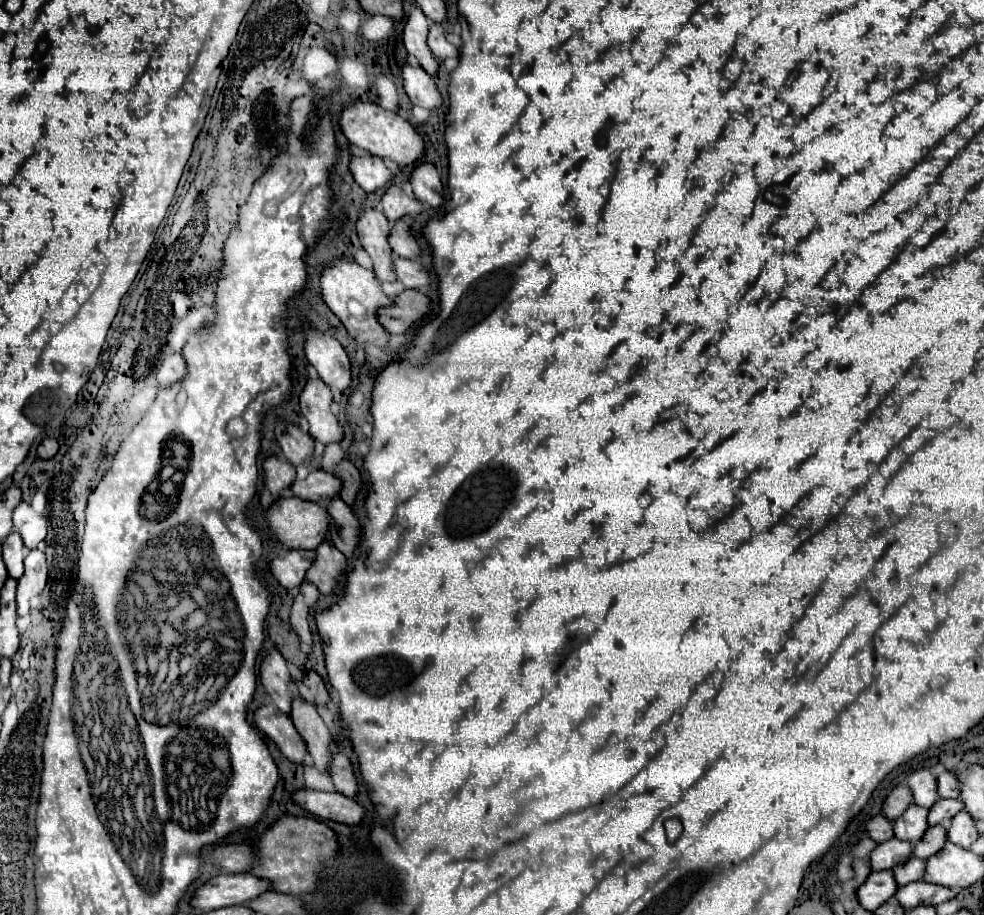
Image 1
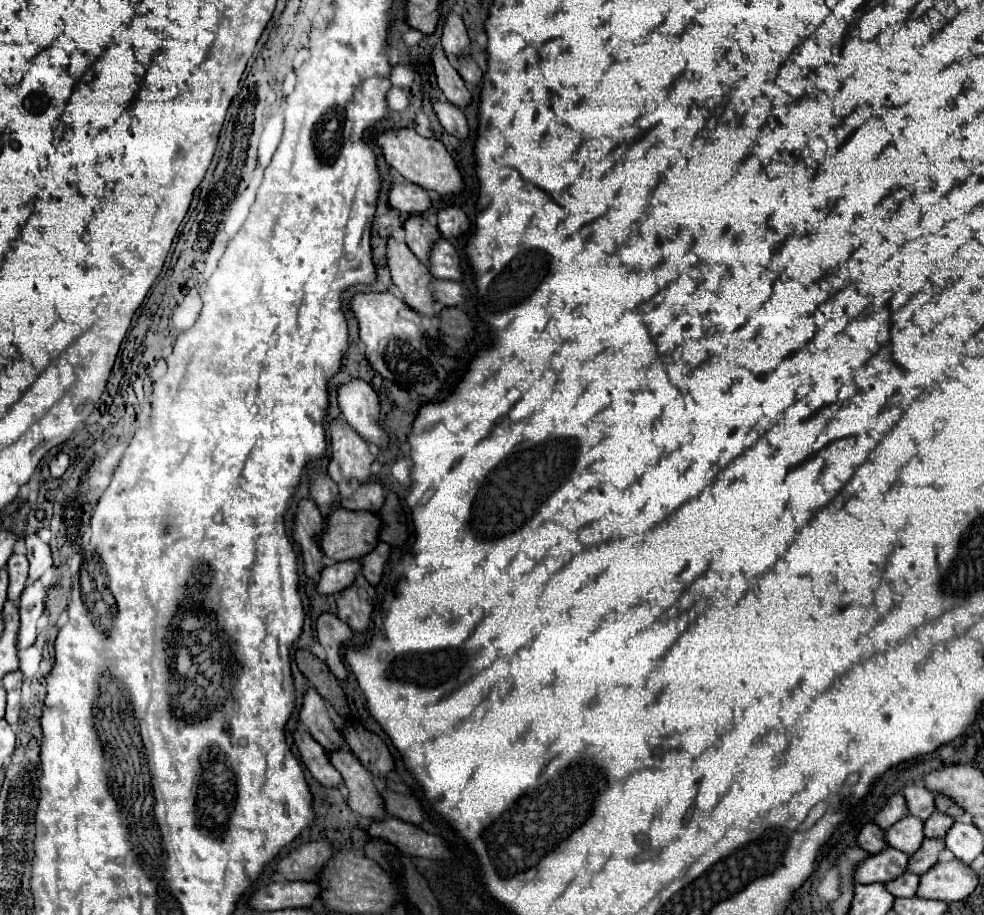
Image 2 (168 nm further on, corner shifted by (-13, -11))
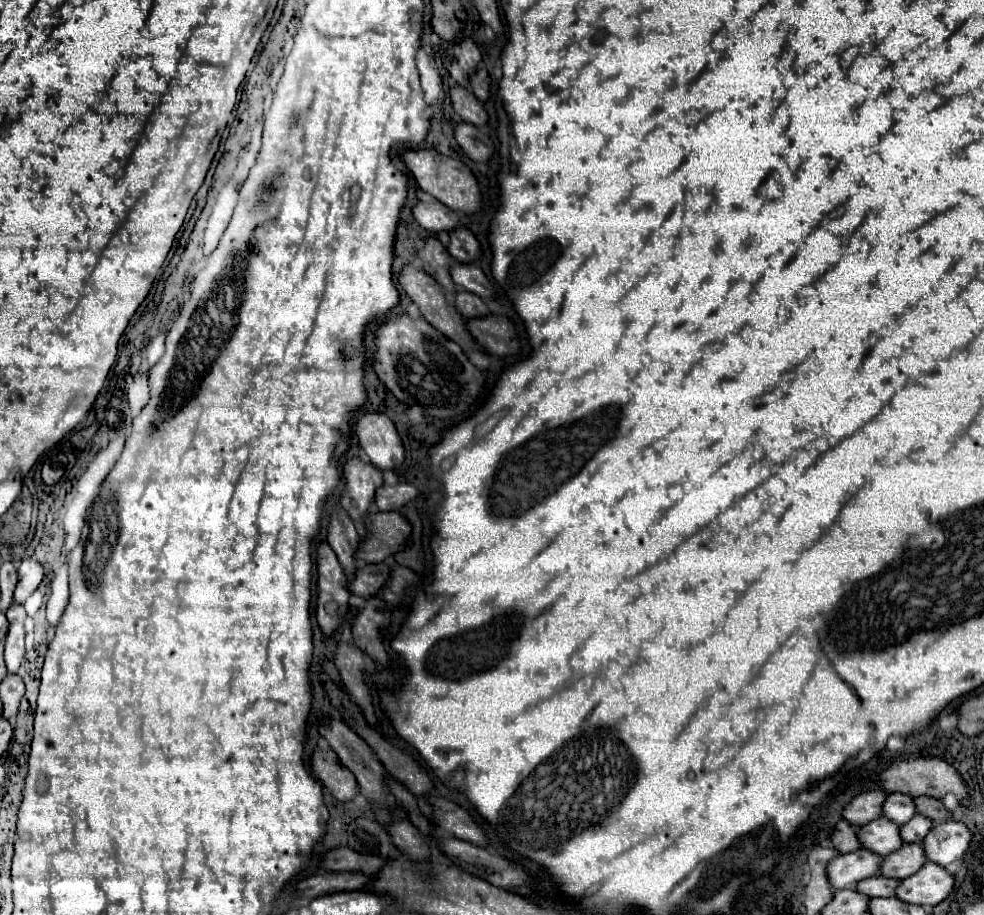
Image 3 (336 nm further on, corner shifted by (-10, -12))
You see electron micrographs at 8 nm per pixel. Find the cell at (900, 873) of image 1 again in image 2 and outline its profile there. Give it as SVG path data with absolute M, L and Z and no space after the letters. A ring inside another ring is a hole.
M902 873L896 881L890 881L886 883L886 889L890 893L894 893L894 897L912 897L916 895L916 889L918 889L918 883L920 883L920 877L914 873Z

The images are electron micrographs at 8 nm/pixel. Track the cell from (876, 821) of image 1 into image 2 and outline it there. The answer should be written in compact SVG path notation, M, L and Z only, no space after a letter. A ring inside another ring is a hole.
M876 823L864 825L864 829L858 835L858 845L862 849L866 849L868 853L872 853L872 855L876 855L876 853L880 853L882 849L888 847L886 837L884 837L884 831Z

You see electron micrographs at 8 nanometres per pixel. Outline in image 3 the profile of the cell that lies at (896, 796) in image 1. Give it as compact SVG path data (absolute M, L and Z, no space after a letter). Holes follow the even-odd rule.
M869 790L869 792L861 792L857 794L843 810L843 818L851 824L851 826L865 826L867 822L875 820L881 816L881 804L885 800L885 792L883 790Z

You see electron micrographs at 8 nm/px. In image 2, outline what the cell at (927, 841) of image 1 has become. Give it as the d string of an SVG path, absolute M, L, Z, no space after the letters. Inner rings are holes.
M924 839L922 847L914 855L910 855L908 869L916 875L924 875L932 865L938 863L938 855L944 847L946 845L942 839Z

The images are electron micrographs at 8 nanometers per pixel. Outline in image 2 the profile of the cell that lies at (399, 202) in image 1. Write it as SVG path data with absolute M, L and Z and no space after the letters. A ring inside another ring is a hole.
M410 215L404 223L404 233L406 233L406 245L410 247L410 251L426 265L430 247L440 237L438 227L430 225L422 215Z

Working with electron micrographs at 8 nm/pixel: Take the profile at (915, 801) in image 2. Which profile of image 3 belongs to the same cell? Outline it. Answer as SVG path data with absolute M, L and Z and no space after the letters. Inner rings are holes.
M887 794L885 802L883 802L883 816L889 818L891 822L897 822L899 826L903 822L907 822L911 816L915 814L915 806L913 806L913 798L907 794Z

